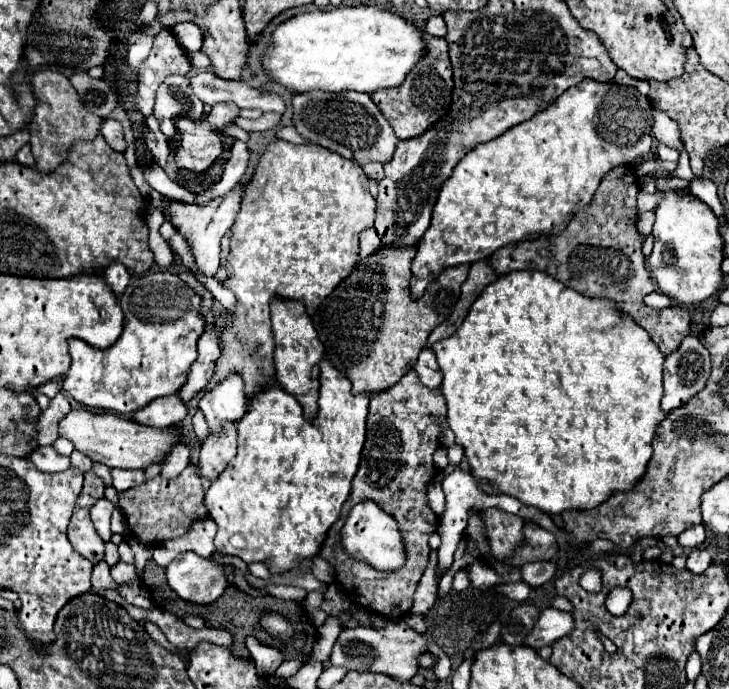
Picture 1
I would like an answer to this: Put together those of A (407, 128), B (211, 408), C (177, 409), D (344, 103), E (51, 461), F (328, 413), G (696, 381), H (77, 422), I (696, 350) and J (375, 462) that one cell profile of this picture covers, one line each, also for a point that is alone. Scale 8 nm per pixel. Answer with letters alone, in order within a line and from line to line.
A
B
C
D
E
F
G I
H
J

